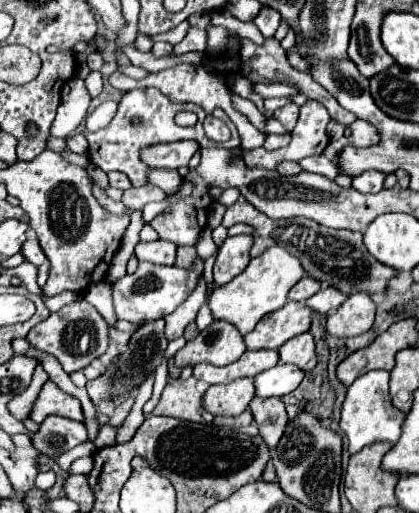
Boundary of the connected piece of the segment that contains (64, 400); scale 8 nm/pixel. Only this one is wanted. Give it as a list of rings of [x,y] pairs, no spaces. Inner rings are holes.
[[[52,382],[52,388],[40,390],[40,396],[38,396],[38,400],[32,408],[32,414],[30,414],[30,418],[36,424],[42,424],[42,420],[46,420],[46,416],[64,416],[70,420],[84,422],[80,400],[62,392],[54,382]]]

